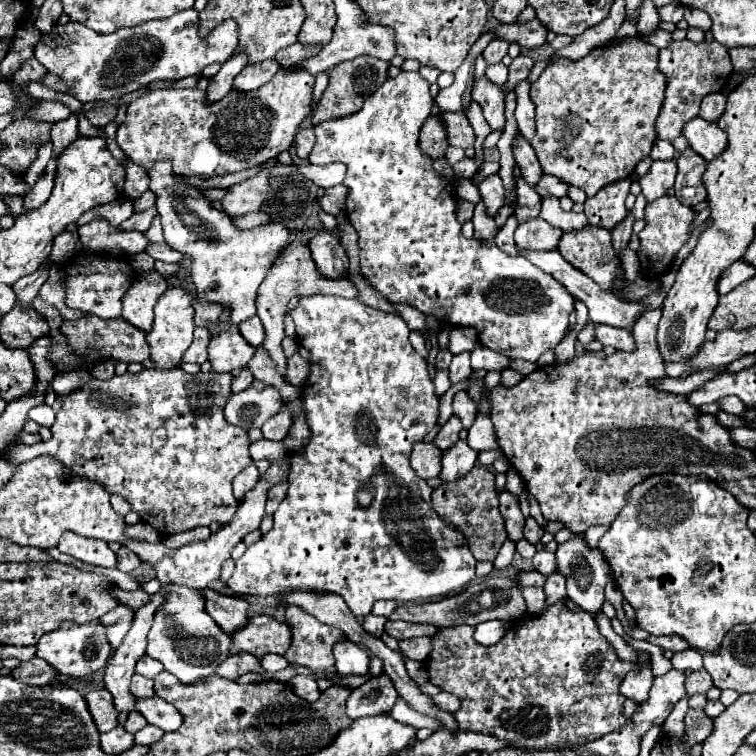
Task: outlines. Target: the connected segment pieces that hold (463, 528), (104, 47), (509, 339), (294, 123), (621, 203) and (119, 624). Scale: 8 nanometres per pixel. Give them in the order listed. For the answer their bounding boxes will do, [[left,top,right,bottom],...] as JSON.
[[433,465,507,561],[35,9,231,107],[309,71,573,361],[117,67,315,179],[585,179,631,229],[99,609,133,649]]

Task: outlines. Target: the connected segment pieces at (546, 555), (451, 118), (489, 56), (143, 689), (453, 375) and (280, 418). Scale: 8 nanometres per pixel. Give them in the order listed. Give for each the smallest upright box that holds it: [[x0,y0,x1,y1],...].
[[533,551,557,573],[441,113,475,149],[483,39,509,65],[131,673,155,699],[449,353,471,385],[261,407,293,442]]

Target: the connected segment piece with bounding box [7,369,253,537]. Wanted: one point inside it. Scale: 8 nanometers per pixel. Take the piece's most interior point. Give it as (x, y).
(159, 439)

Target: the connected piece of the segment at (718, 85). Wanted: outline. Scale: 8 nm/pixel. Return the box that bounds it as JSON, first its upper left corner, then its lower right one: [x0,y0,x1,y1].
[657,39,733,141]

